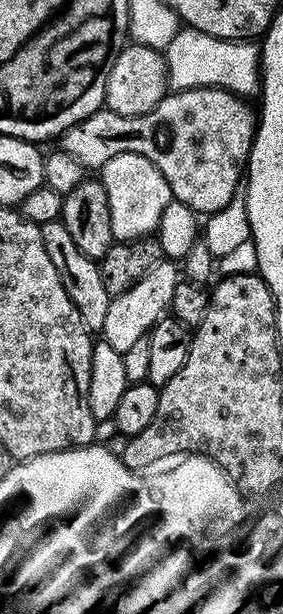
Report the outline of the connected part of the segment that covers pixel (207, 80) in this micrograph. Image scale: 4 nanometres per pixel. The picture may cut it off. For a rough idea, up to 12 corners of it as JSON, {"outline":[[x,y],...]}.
{"outline":[[182,26],[163,55],[170,89],[261,91],[261,50]]}

